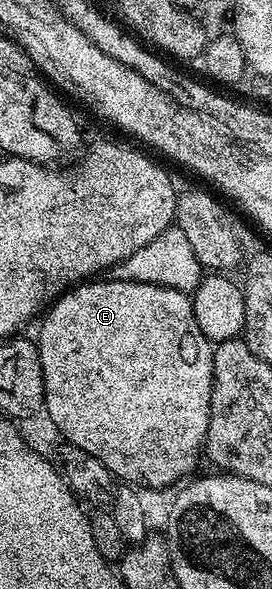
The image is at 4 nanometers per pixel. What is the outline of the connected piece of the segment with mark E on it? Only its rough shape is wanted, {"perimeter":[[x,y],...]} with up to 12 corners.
{"perimeter":[[185,291],[47,307],[44,410],[136,488],[183,483],[213,343]]}

